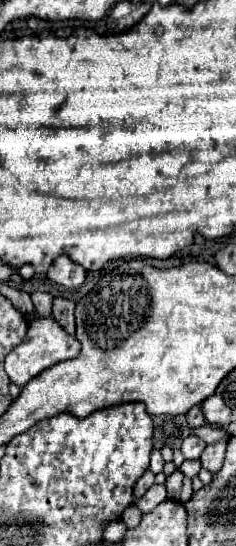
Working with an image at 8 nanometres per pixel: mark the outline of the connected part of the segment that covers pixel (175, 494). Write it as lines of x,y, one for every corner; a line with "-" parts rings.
176,470
172,476
168,476
166,480
166,490
168,490
168,498
170,500
178,500
180,498
180,490
182,490
182,480
184,480
184,474
180,470

